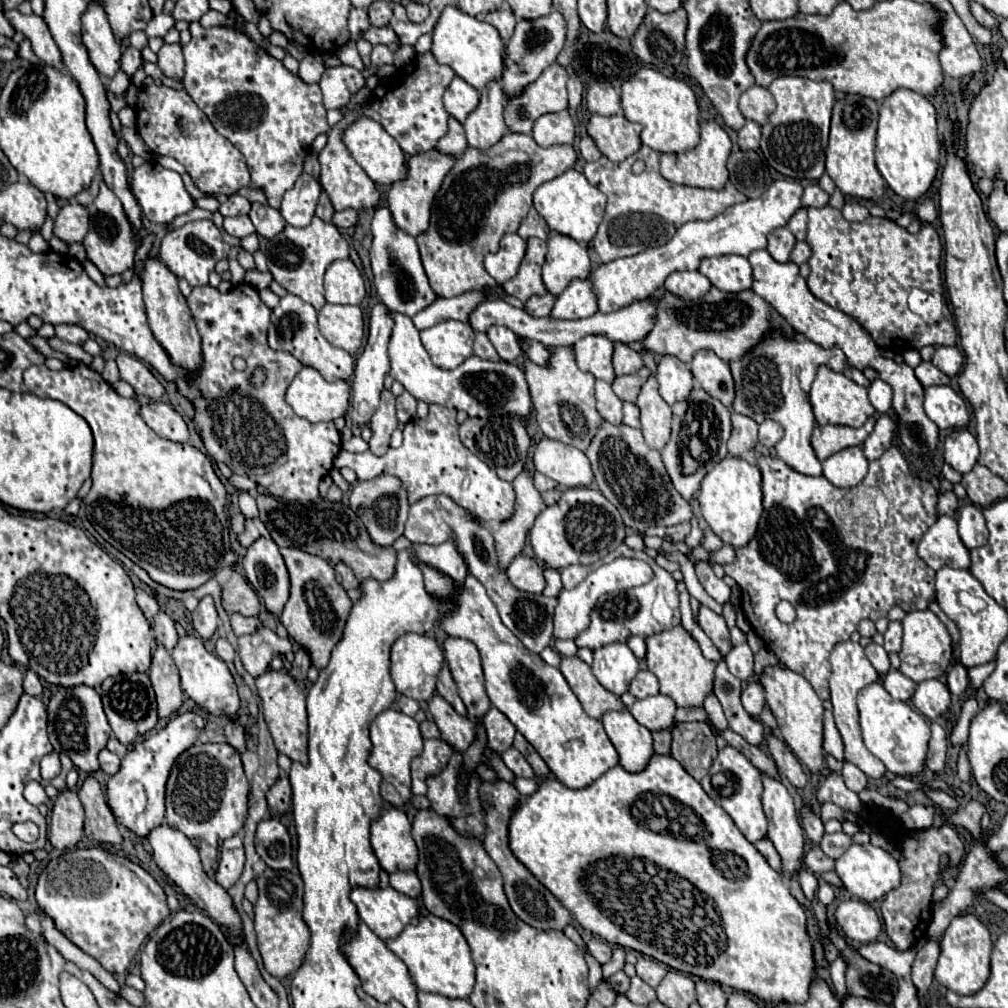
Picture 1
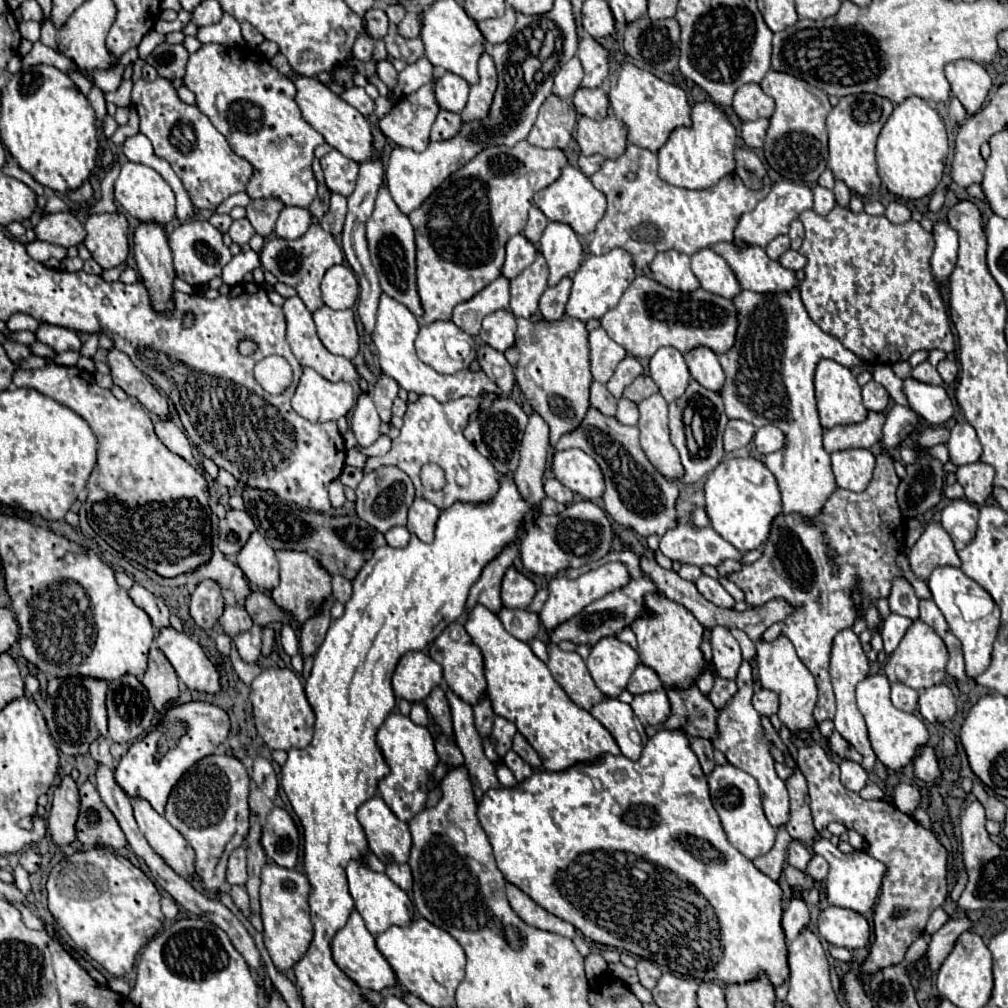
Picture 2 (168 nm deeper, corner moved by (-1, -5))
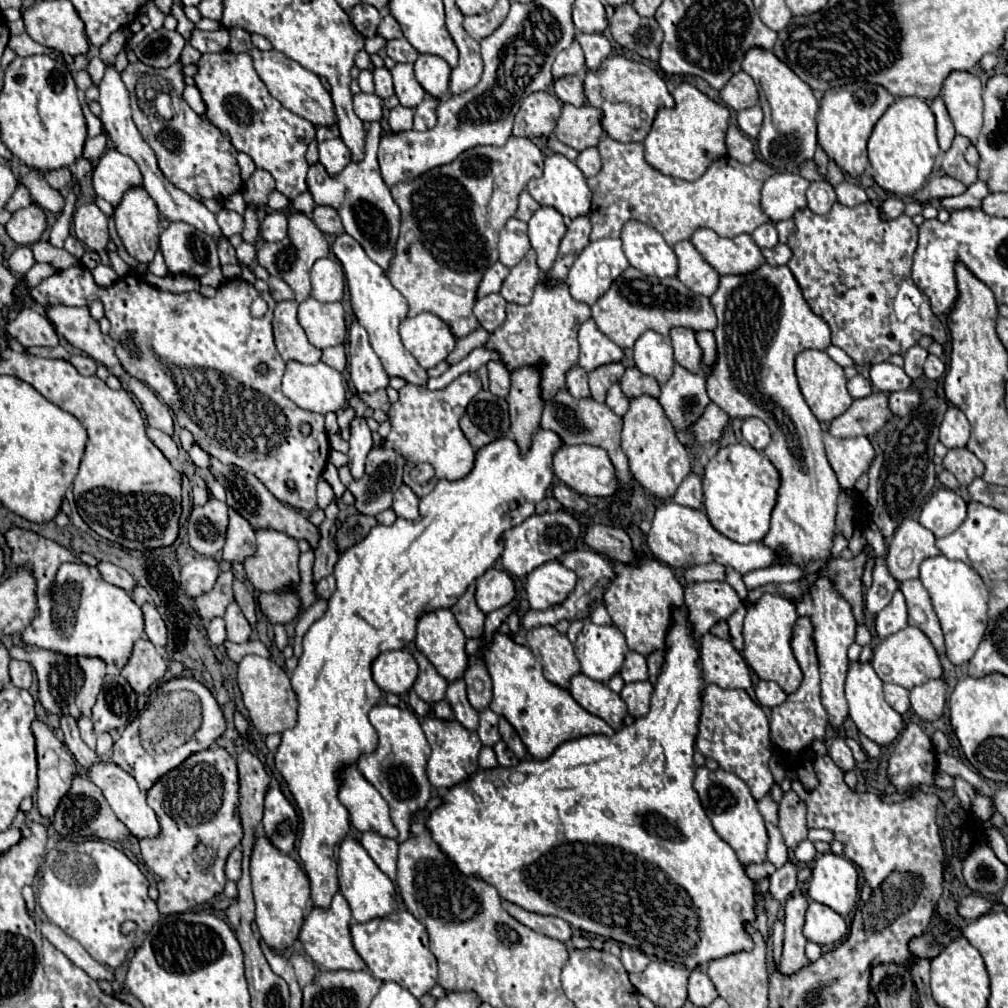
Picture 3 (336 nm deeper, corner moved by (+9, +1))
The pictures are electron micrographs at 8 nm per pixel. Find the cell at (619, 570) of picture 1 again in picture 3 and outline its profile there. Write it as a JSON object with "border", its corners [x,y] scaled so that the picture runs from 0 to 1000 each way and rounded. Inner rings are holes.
{"border":[[[553,556],[531,563],[523,571],[521,579],[525,601],[529,605],[543,605],[551,599],[557,599],[570,585],[572,575],[572,569],[568,565],[563,565]]]}

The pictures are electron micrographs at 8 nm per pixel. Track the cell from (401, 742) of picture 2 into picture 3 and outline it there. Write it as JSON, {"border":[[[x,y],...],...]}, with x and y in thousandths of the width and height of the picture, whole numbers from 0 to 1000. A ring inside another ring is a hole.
{"border":[[[374,698],[366,706],[366,714],[376,728],[376,738],[370,748],[356,752],[354,762],[384,794],[386,804],[388,804],[388,813],[390,813],[392,821],[396,823],[394,833],[400,835],[406,829],[408,810],[414,804],[420,804],[424,794],[428,792],[428,778],[422,768],[422,758],[428,748],[428,742],[422,734],[422,728],[418,724],[418,718],[412,710],[412,706],[406,702]]]}

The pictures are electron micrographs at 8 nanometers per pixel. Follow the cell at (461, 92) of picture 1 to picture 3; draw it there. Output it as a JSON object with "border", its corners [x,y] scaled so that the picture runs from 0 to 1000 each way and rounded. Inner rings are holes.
{"border":[[[416,54],[412,62],[412,77],[432,97],[441,97],[445,91],[447,67],[445,63],[430,54]]]}

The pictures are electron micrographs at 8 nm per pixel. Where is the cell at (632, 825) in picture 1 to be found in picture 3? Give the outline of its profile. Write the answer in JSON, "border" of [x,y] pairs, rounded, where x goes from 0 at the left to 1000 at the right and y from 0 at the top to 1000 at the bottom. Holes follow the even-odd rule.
{"border":[[[670,605],[668,607],[668,621],[662,629],[662,649],[660,659],[656,663],[656,669],[652,673],[648,690],[646,690],[646,704],[642,710],[632,712],[630,718],[618,720],[610,730],[578,730],[572,734],[564,734],[557,738],[543,754],[517,754],[511,762],[487,762],[487,764],[473,764],[463,776],[451,778],[445,782],[445,788],[439,792],[439,800],[430,804],[430,808],[424,813],[424,821],[430,829],[430,833],[443,845],[443,849],[453,857],[453,861],[461,869],[477,869],[483,877],[491,879],[497,891],[515,897],[517,901],[523,901],[531,907],[545,907],[555,909],[561,915],[564,915],[568,921],[606,931],[610,935],[634,940],[642,948],[650,948],[660,954],[678,956],[682,962],[689,962],[691,958],[699,958],[705,952],[729,946],[729,944],[745,944],[747,942],[747,931],[739,923],[741,915],[749,915],[751,911],[751,885],[749,875],[741,869],[739,859],[731,853],[727,841],[717,835],[711,825],[705,819],[705,813],[701,812],[695,794],[688,782],[689,774],[689,730],[691,730],[691,718],[693,718],[693,702],[695,702],[695,688],[697,688],[697,673],[693,663],[693,647],[689,643],[689,637],[686,633],[686,625],[682,621],[682,605]],[[507,766],[523,768],[523,772],[517,778],[509,778],[505,774]]]}

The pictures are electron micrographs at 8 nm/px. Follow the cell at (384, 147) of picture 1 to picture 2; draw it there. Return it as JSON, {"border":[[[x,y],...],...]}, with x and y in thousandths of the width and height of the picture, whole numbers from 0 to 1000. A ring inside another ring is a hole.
{"border":[[[291,75],[289,79],[295,87],[293,93],[293,101],[299,107],[301,117],[322,137],[324,143],[328,143],[332,149],[336,149],[338,153],[346,155],[352,161],[362,161],[366,159],[372,151],[368,145],[368,123],[364,121],[362,115],[358,115],[350,105],[346,105],[338,95],[334,95],[332,91],[328,91],[322,83],[318,83],[314,77],[307,77],[307,75]]]}

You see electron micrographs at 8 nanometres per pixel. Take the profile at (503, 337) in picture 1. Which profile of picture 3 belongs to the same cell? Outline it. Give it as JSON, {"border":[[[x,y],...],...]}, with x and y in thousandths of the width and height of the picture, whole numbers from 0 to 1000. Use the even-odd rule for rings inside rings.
{"border":[[[487,292],[487,294],[475,296],[471,300],[469,312],[471,312],[475,323],[479,323],[483,329],[491,329],[501,317],[501,304],[503,304],[503,300],[499,298],[497,292]]]}

